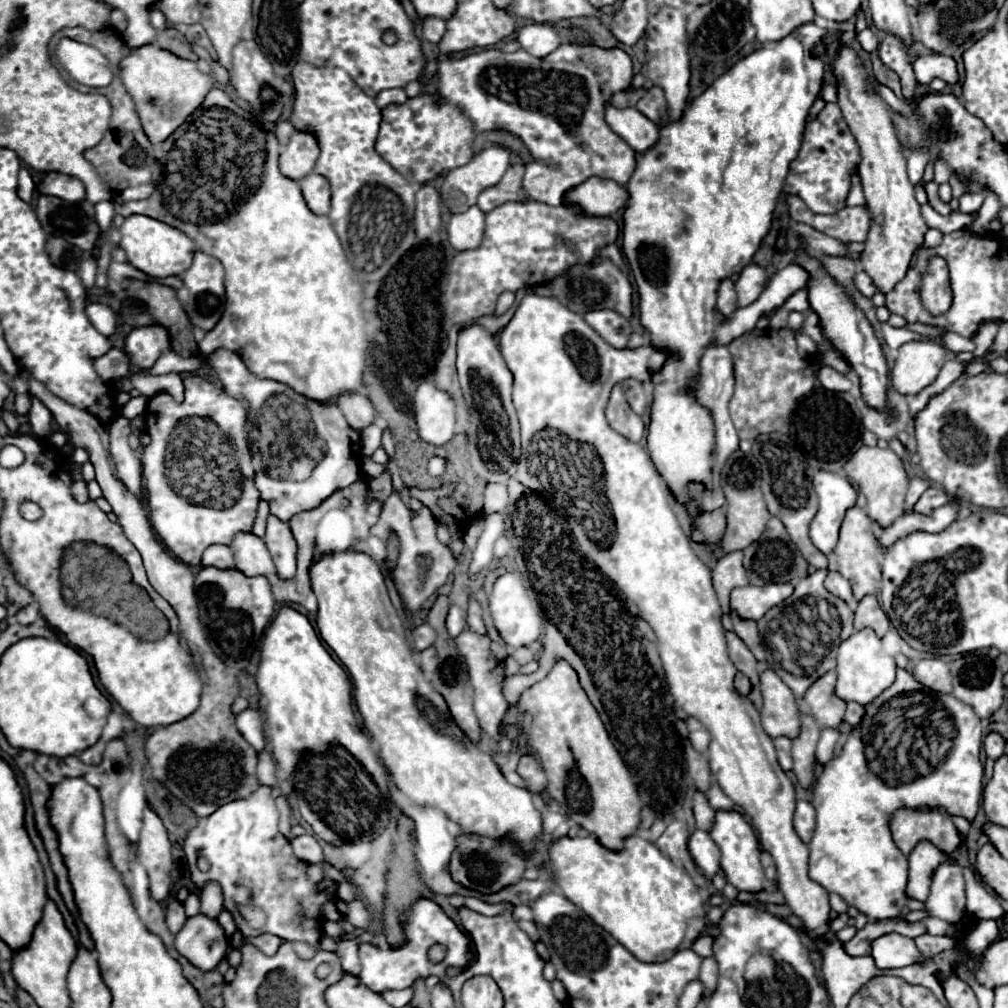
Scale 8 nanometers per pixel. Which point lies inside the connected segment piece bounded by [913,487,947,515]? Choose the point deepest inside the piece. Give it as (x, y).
(932, 498)

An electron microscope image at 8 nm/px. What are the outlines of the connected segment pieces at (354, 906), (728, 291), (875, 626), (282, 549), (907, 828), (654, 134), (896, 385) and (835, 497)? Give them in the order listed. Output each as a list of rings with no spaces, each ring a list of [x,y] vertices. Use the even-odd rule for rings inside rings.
[[[353,900],[345,902],[347,906],[347,915],[343,915],[345,919],[355,927],[368,929],[371,918],[367,907],[361,900]]]
[[[723,279],[721,285],[719,285],[719,291],[717,291],[717,309],[725,317],[729,317],[737,309],[735,301],[737,301],[737,295],[735,295],[735,289],[733,289],[733,281],[731,279]]]
[[[869,595],[869,597],[859,601],[859,607],[855,611],[855,627],[857,629],[871,627],[879,637],[883,637],[889,631],[889,627],[891,627],[889,617],[881,609],[881,605],[879,605],[875,595]]]
[[[269,515],[267,533],[263,539],[265,539],[265,545],[269,547],[269,553],[273,557],[279,577],[293,579],[297,569],[297,541],[291,533],[289,523],[277,519],[275,515]]]
[[[901,809],[891,819],[895,845],[909,855],[917,843],[929,841],[943,853],[953,853],[963,845],[963,839],[951,819],[941,811],[909,811]]]
[[[607,103],[605,119],[607,119],[609,127],[621,139],[625,139],[635,153],[645,153],[651,147],[655,147],[659,141],[657,125],[651,119],[647,119],[641,111],[637,111],[635,107],[615,109]]]
[[[931,339],[901,345],[895,365],[891,369],[893,389],[901,395],[917,395],[921,389],[937,379],[945,361],[945,347]]]
[[[831,471],[815,473],[813,487],[819,497],[819,511],[811,523],[811,541],[823,553],[831,553],[845,513],[857,503],[857,489],[853,489],[847,477]]]

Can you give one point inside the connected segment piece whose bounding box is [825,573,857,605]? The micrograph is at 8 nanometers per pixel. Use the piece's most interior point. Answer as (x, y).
(837, 584)

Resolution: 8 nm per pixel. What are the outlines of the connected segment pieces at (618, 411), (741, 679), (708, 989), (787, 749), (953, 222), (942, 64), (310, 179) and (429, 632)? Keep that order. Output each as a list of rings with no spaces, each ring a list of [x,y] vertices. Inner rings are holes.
[[[621,385],[613,387],[605,415],[607,415],[609,425],[617,433],[621,433],[625,439],[629,439],[633,443],[639,443],[643,439],[643,435],[645,435],[645,423],[643,423],[641,415],[637,415],[629,407],[629,403],[627,403],[623,391],[621,391]]]
[[[737,673],[737,677],[735,677],[735,689],[737,689],[741,695],[749,695],[751,689],[753,689],[753,683],[751,683],[751,679],[749,679],[747,675]]]
[[[705,957],[699,973],[699,981],[705,985],[705,995],[711,995],[717,987],[717,961],[713,957]]]
[[[775,737],[773,739],[775,749],[777,749],[777,761],[783,767],[783,771],[789,771],[793,761],[791,761],[791,739],[787,737]]]
[[[929,203],[921,207],[921,213],[923,213],[923,219],[927,221],[927,225],[939,229],[941,233],[953,233],[953,231],[959,231],[959,229],[967,229],[975,219],[975,215],[965,215],[961,211],[943,217]]]
[[[925,55],[919,57],[913,63],[915,69],[915,77],[919,83],[931,83],[931,79],[939,77],[949,85],[955,85],[959,81],[959,71],[957,71],[957,63],[953,57],[949,55]]]
[[[311,173],[299,181],[309,209],[317,215],[327,215],[331,207],[331,185],[323,175]]]
[[[427,623],[419,625],[415,631],[413,631],[413,641],[415,641],[415,649],[417,651],[423,651],[427,647],[431,647],[435,643],[435,637],[437,633],[433,631],[433,627],[429,627]]]

